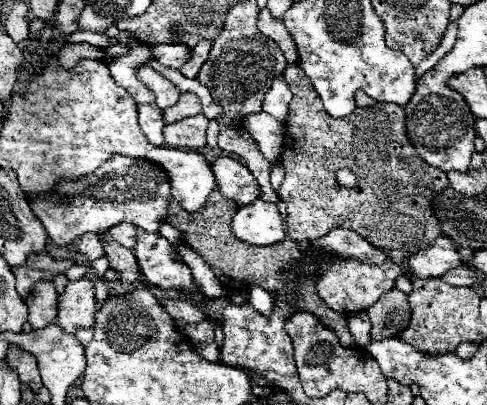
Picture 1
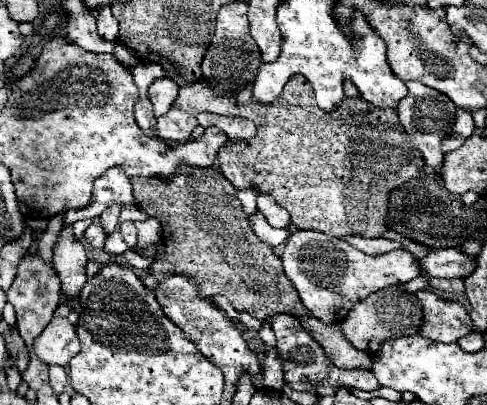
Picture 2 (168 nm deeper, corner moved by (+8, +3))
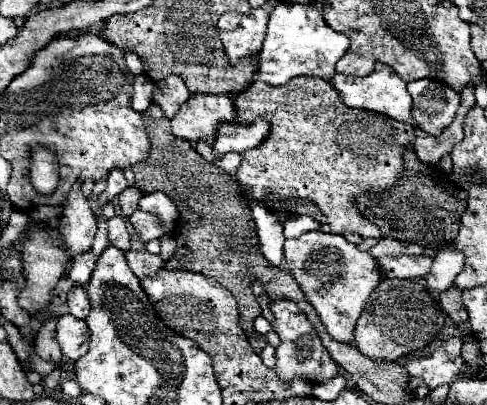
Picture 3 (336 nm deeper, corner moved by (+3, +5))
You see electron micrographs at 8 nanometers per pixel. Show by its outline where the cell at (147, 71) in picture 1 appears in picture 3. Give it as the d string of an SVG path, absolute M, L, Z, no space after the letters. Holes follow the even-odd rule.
M177 76L163 78L161 82L155 82L153 90L153 102L161 106L167 118L173 118L183 102L187 102L189 90L185 90L185 84Z

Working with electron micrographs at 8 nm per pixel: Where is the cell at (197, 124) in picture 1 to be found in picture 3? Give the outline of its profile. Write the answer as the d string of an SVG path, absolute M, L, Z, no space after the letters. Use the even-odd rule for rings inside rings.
M193 94L171 118L171 130L177 138L189 142L207 142L213 146L219 124L235 120L235 104L225 94Z

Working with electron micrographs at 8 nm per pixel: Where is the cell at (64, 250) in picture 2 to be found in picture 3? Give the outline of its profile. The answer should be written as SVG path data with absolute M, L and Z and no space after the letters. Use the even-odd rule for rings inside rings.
M81 182L73 184L73 188L65 200L63 216L59 222L61 222L59 228L61 228L63 242L65 242L65 250L67 250L67 254L71 254L71 258L75 258L77 254L83 254L91 248L97 222L95 222L95 214L93 214L89 196L85 196L81 192Z

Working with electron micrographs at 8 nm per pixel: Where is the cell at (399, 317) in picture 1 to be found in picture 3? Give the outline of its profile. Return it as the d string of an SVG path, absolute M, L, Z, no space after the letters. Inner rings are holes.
M381 280L379 286L371 292L359 320L355 326L353 344L357 350L373 358L381 360L399 360L405 354L423 350L429 342L437 338L445 324L445 314L439 304L437 292L429 290L417 280Z

